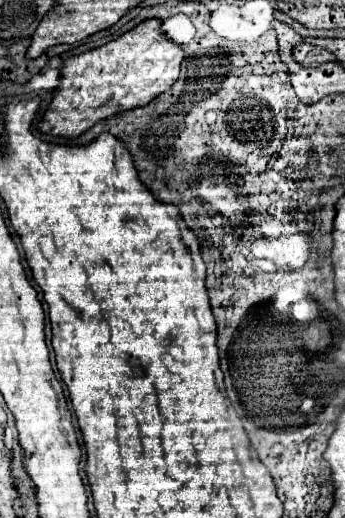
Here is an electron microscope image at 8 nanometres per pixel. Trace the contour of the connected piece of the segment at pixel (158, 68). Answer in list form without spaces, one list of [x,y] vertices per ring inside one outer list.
[[[146,19],[112,43],[66,59],[62,81],[40,121],[40,131],[60,137],[78,137],[100,119],[116,115],[120,107],[126,111],[142,107],[168,91],[178,81],[184,49],[168,39],[160,27],[160,19]]]

